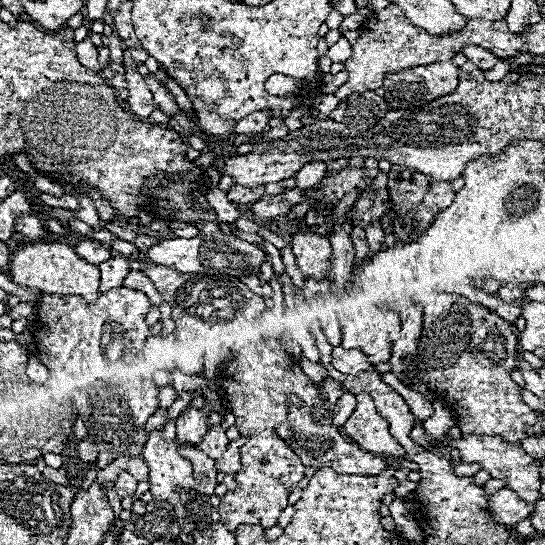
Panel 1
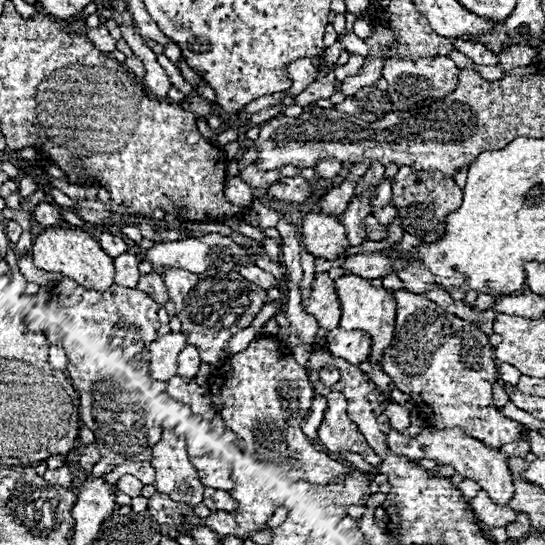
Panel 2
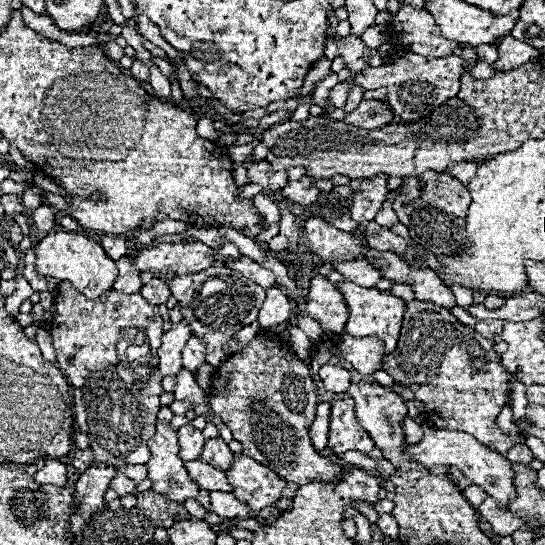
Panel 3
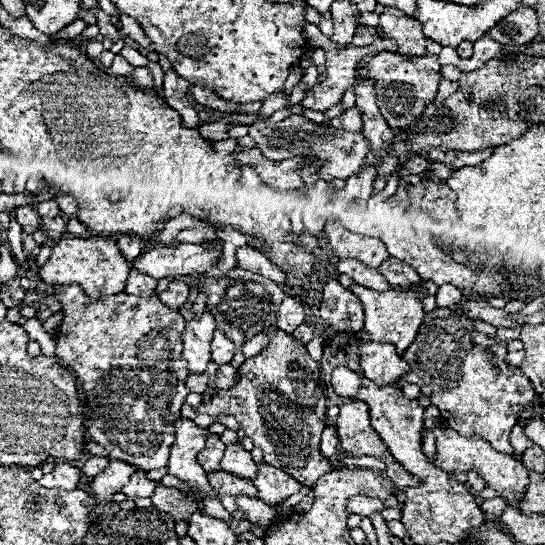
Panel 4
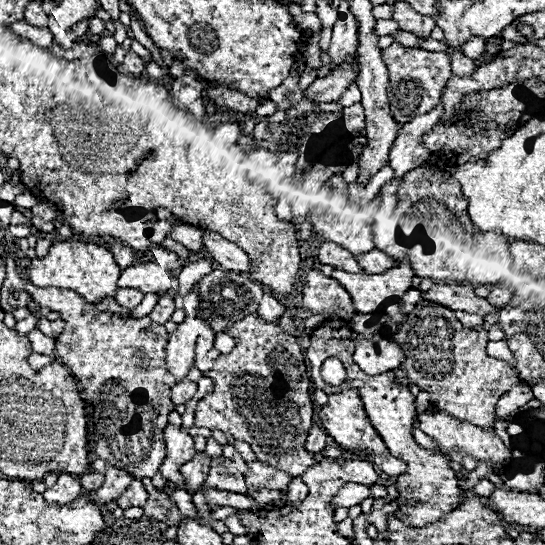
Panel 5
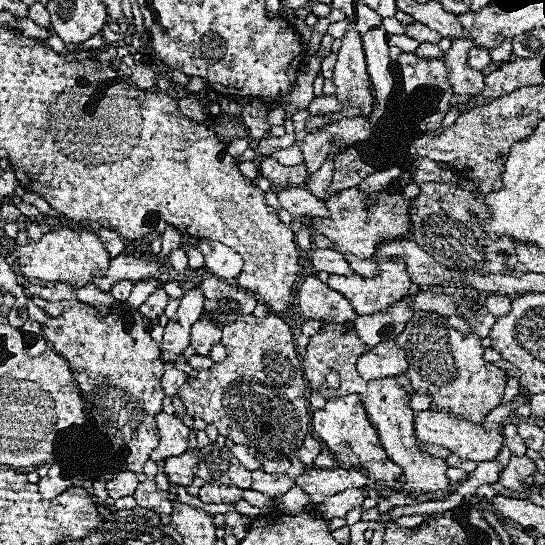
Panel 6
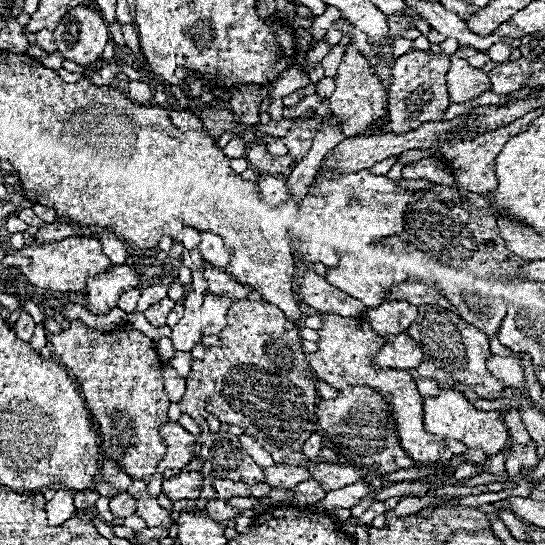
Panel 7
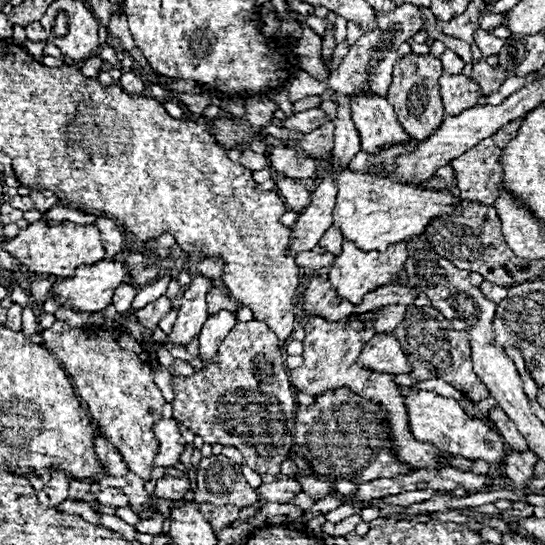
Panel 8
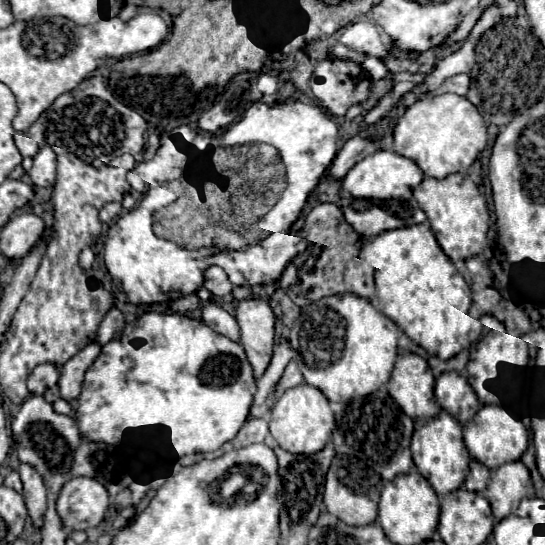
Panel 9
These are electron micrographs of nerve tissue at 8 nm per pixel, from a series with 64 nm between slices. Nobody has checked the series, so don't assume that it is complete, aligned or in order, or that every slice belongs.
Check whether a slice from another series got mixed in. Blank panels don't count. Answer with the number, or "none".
9

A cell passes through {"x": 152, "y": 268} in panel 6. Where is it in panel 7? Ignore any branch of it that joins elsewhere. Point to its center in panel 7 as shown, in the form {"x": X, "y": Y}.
{"x": 102, "y": 293}

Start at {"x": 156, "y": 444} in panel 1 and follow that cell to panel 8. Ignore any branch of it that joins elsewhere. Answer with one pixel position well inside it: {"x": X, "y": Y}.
{"x": 172, "y": 443}

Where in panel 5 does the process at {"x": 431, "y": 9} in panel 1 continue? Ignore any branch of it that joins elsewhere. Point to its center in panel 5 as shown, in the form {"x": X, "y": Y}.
{"x": 460, "y": 18}

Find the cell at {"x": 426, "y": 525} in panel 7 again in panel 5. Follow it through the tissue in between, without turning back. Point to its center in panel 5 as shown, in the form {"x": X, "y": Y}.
{"x": 473, "y": 525}

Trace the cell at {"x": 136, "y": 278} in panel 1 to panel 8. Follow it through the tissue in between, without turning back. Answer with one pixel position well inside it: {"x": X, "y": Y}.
{"x": 150, "y": 317}

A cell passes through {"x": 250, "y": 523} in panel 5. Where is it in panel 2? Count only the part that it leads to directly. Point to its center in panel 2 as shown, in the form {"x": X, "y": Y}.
{"x": 225, "y": 502}

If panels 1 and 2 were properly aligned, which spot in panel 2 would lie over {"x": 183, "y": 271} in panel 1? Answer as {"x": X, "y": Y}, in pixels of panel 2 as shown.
{"x": 191, "y": 271}

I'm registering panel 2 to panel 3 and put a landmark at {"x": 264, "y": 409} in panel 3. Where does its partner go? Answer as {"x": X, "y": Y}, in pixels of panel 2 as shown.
{"x": 258, "y": 406}

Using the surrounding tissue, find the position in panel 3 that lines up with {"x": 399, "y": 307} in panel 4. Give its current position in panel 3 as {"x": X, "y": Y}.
{"x": 383, "y": 301}

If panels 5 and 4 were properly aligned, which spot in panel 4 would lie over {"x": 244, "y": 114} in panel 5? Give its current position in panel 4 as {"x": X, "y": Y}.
{"x": 236, "y": 118}

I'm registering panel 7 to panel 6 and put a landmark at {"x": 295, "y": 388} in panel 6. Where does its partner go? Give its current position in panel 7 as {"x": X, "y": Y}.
{"x": 304, "y": 379}

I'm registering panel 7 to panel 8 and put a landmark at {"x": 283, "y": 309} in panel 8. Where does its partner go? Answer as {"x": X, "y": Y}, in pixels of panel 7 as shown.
{"x": 287, "y": 297}

